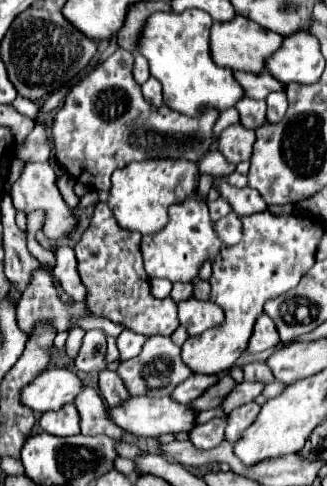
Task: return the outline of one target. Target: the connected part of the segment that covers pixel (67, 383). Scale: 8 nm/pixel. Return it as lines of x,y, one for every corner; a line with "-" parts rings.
47,368
31,384
21,388
19,402
37,414
43,414
73,402
79,388
81,380
75,372
65,368

